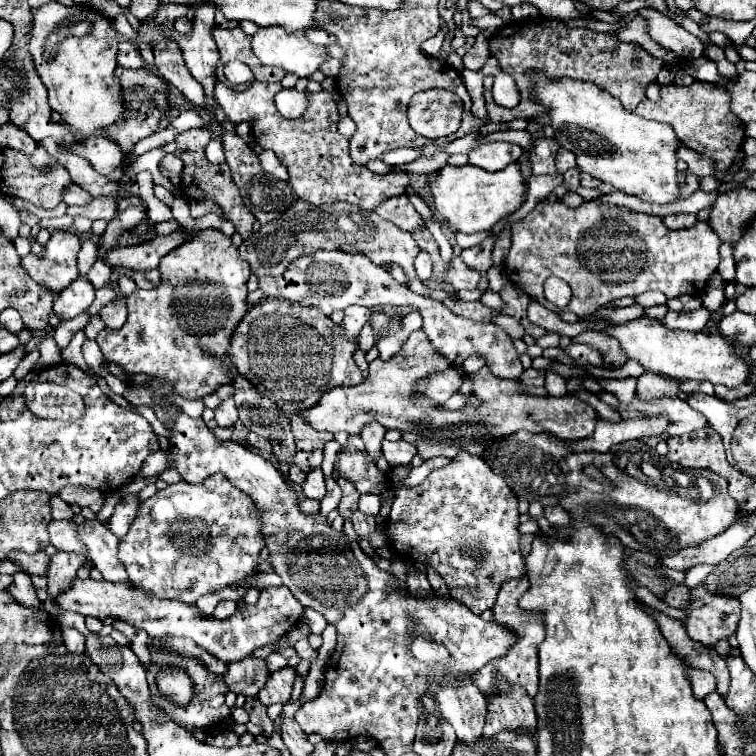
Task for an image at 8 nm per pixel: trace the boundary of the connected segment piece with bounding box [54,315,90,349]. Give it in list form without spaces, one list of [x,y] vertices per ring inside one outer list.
[[[80,315],[80,317],[72,319],[72,321],[62,321],[62,323],[58,325],[58,329],[54,331],[54,341],[56,341],[56,345],[58,345],[60,349],[64,349],[64,347],[72,341],[74,333],[86,327],[88,319],[90,319],[90,315]]]

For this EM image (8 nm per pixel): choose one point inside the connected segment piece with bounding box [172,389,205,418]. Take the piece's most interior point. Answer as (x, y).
(194, 408)

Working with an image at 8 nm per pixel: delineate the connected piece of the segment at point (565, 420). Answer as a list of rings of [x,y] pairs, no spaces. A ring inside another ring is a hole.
[[[414,331],[410,333],[410,337],[406,339],[406,343],[400,347],[400,351],[388,359],[388,361],[372,361],[368,367],[368,377],[364,379],[364,383],[360,385],[352,385],[352,387],[334,387],[330,391],[326,391],[320,399],[320,403],[312,409],[300,411],[300,415],[312,425],[316,427],[316,431],[328,431],[328,433],[338,433],[338,431],[346,431],[348,435],[360,435],[362,427],[366,423],[378,421],[382,427],[386,429],[396,429],[400,431],[402,439],[412,443],[416,447],[416,453],[428,461],[432,457],[454,457],[456,453],[468,451],[468,453],[476,453],[482,455],[486,451],[486,443],[492,439],[502,439],[508,437],[520,429],[526,429],[530,433],[544,433],[548,431],[550,435],[556,435],[558,439],[564,441],[576,441],[576,439],[586,439],[588,435],[592,435],[592,427],[596,423],[596,415],[590,413],[586,417],[586,411],[580,407],[586,407],[586,403],[582,403],[578,397],[574,395],[564,395],[564,397],[536,397],[536,395],[526,395],[520,389],[518,381],[510,381],[510,379],[500,379],[496,375],[492,375],[492,371],[488,367],[478,369],[476,373],[470,375],[472,381],[472,395],[480,401],[480,405],[462,405],[460,409],[446,409],[442,405],[438,405],[432,399],[426,397],[416,397],[416,385],[420,379],[432,375],[432,373],[440,373],[444,369],[452,367],[452,363],[448,359],[444,359],[444,355],[432,351],[432,345],[428,343],[428,337],[424,335],[424,331]]]

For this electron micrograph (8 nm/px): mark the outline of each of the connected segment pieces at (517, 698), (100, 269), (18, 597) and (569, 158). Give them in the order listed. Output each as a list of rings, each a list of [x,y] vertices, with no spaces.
[[[512,687],[506,695],[492,697],[488,703],[488,715],[484,725],[484,737],[492,739],[500,731],[512,731],[518,735],[534,735],[536,733],[536,711],[534,701],[520,691],[520,687]]]
[[[94,263],[94,267],[88,271],[86,277],[88,277],[88,281],[98,289],[98,287],[108,285],[110,275],[112,275],[112,269],[110,269],[106,263]]]
[[[16,573],[14,583],[8,591],[14,597],[14,601],[20,603],[22,607],[30,607],[30,609],[40,609],[42,607],[38,597],[36,597],[36,591],[34,591],[34,585],[32,585],[28,573]]]
[[[560,149],[560,151],[556,153],[556,169],[558,169],[558,173],[564,173],[566,169],[570,169],[570,167],[574,167],[574,165],[576,165],[576,159],[574,159],[574,155],[572,155],[570,151]]]

